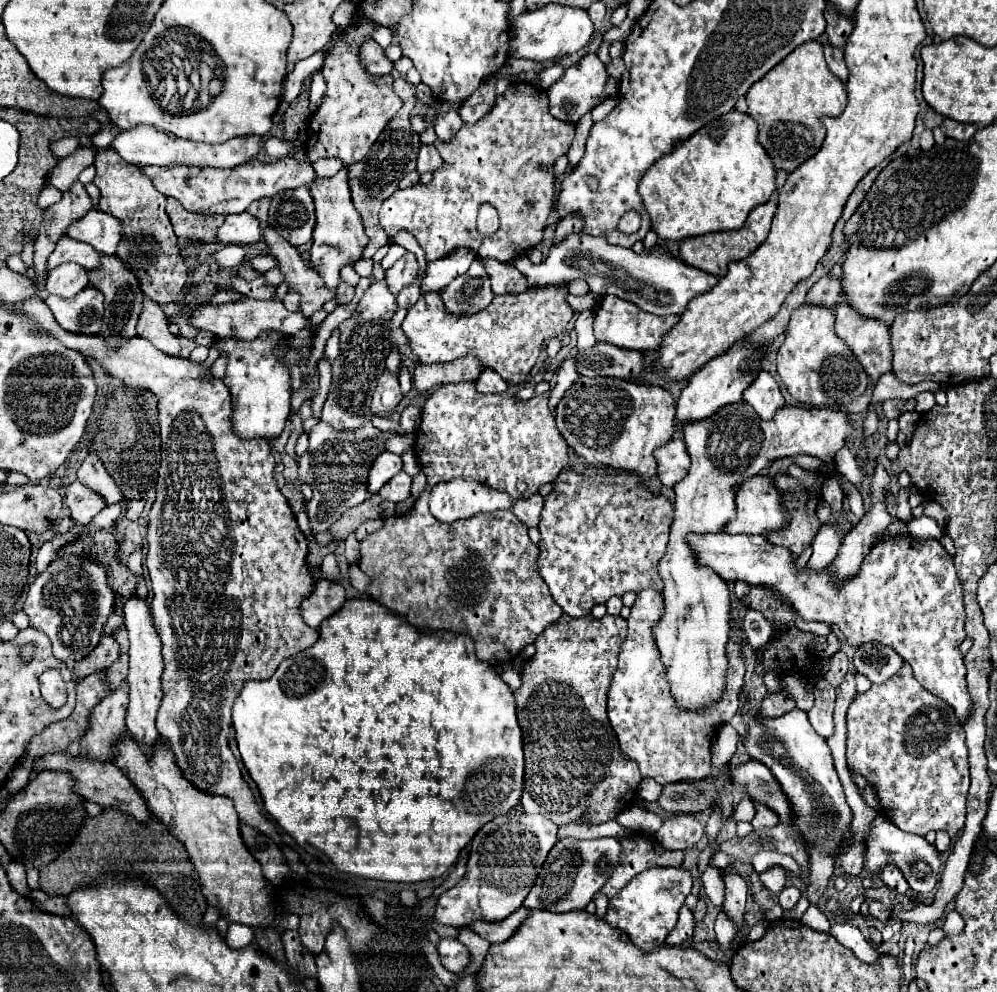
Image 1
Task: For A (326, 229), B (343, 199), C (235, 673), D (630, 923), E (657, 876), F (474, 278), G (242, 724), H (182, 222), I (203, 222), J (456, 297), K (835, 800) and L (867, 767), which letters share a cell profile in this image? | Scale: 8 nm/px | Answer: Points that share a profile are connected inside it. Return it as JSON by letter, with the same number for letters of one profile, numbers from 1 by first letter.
{"A":1,"B":1,"C":2,"D":3,"E":3,"F":4,"G":5,"H":6,"I":6,"J":4,"K":7,"L":8}

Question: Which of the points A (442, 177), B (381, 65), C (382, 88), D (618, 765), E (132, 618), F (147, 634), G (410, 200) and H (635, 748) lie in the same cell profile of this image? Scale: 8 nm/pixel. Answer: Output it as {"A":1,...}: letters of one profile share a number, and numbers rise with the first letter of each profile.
{"A":1,"B":2,"C":3,"D":4,"E":5,"F":5,"G":1,"H":6}

